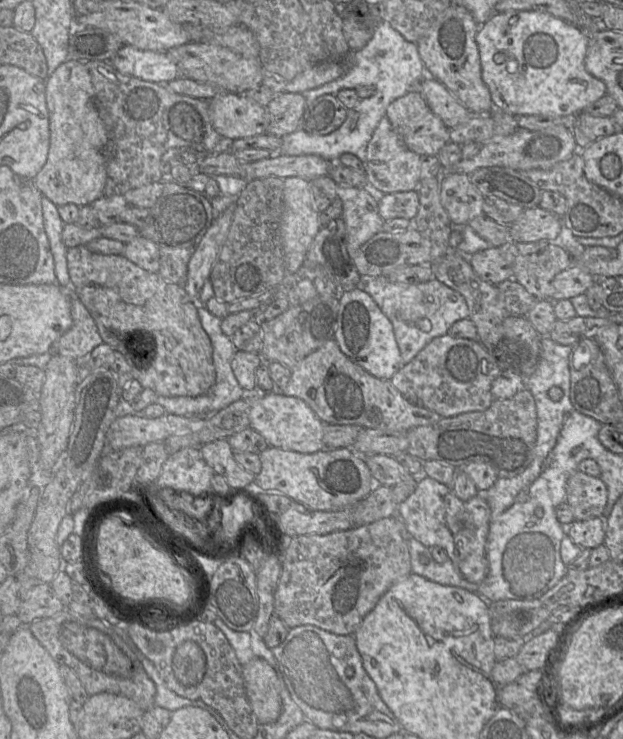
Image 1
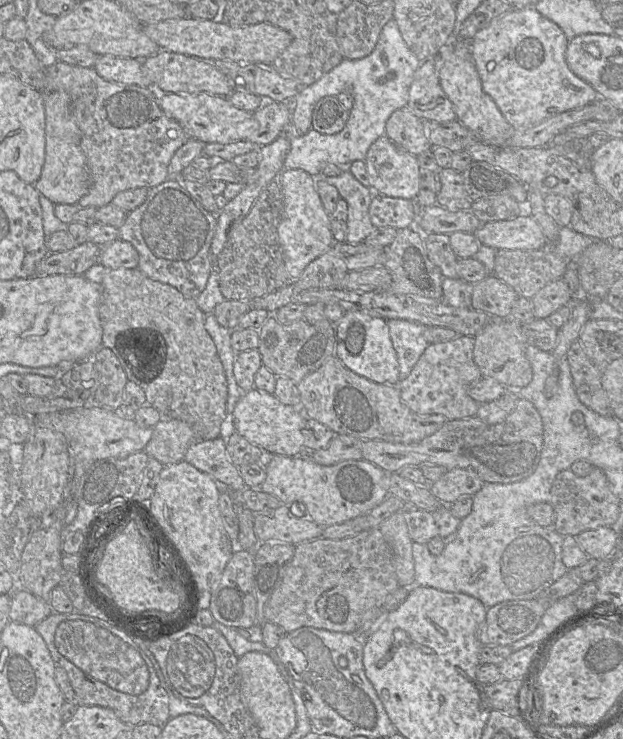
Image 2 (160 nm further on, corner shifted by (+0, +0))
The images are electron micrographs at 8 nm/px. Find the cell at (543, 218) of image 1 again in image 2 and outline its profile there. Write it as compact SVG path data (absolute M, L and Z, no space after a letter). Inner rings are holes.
M532 216L484 223L474 233L478 241L496 250L531 250L544 247L546 237Z

